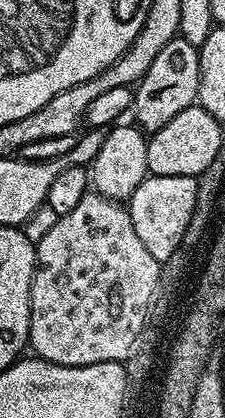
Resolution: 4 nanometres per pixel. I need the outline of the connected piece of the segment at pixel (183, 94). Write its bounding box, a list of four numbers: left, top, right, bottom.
[133,39,199,133]

